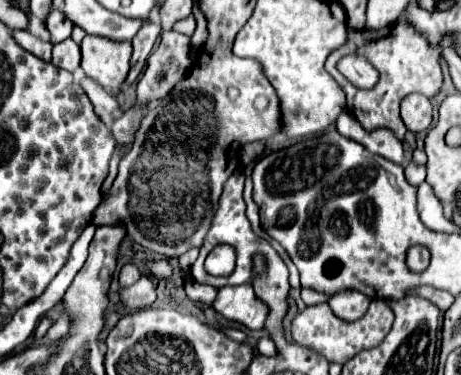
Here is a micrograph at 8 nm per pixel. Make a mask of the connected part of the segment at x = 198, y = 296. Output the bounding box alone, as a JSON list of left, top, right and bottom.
[184,277,218,303]

